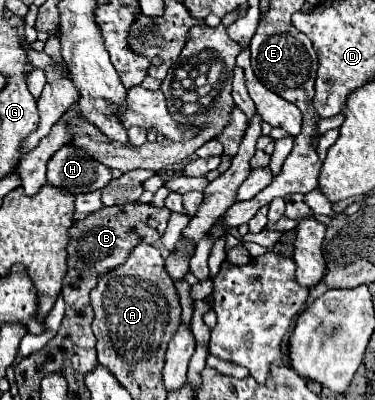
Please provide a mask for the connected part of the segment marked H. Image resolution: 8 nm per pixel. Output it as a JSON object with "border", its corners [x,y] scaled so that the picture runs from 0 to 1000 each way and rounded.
{"border":[[[171,363],[133,393],[128,463],[165,473],[192,488],[219,488],[240,478],[261,478],[293,458],[293,423],[256,398],[245,398],[224,373],[203,373],[197,363]]]}

